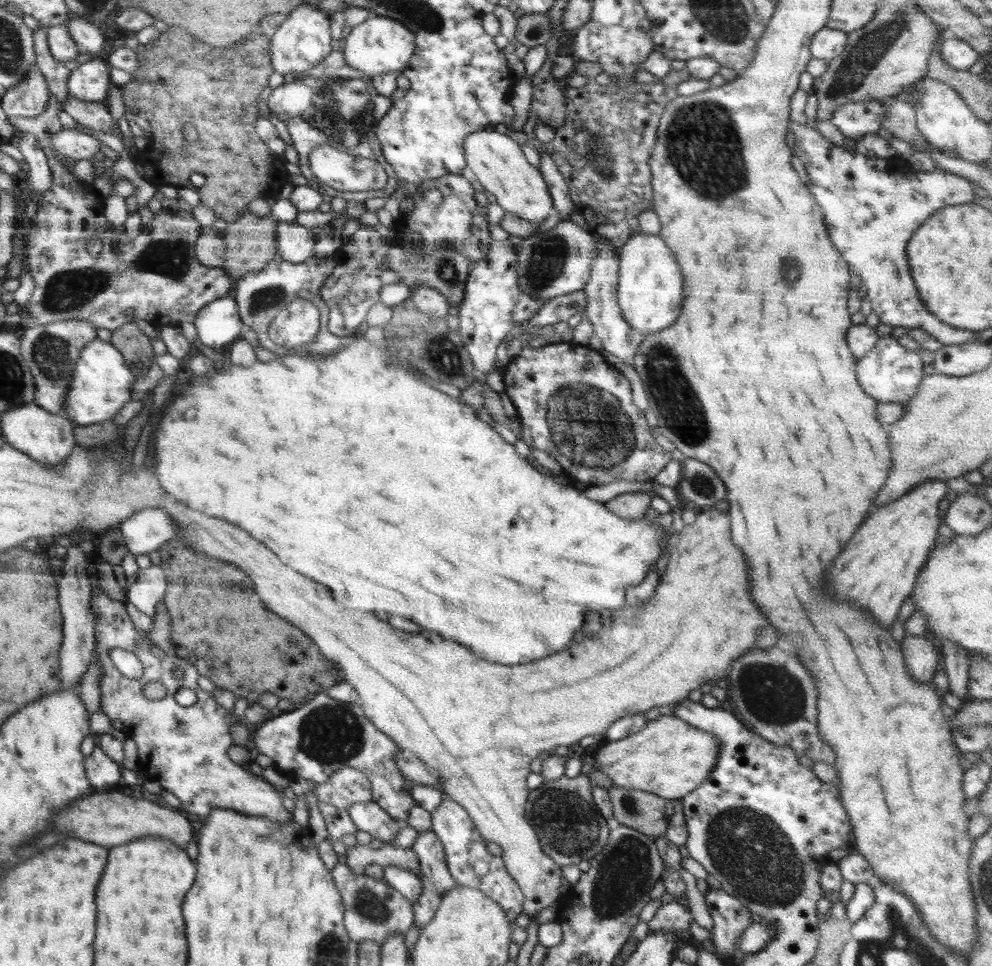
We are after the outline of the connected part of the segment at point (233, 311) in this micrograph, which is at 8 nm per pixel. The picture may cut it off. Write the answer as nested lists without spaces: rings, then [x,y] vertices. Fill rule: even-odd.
[[[232,295],[209,302],[197,312],[193,322],[198,332],[198,339],[207,347],[219,350],[234,343],[242,335],[242,324],[237,302]]]

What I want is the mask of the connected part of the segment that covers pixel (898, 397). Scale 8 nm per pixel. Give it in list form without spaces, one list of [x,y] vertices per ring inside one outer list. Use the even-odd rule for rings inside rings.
[[[882,337],[868,354],[856,363],[856,376],[860,386],[878,403],[908,402],[916,391],[920,381],[925,377],[924,364],[919,352],[907,350],[893,337]]]

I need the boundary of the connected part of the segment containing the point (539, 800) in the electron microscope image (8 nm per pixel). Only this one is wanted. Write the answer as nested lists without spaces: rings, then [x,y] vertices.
[[[580,774],[574,778],[568,778],[564,775],[556,780],[545,780],[538,788],[529,791],[524,809],[524,818],[535,829],[534,832],[538,836],[538,841],[540,841],[544,852],[554,862],[557,862],[561,868],[563,866],[578,865],[583,860],[582,855],[598,844],[600,822],[607,822],[594,802],[592,789],[589,775]]]

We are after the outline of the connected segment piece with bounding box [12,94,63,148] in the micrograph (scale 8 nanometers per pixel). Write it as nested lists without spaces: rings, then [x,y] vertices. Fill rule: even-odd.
[[[49,94],[48,104],[42,114],[32,117],[13,117],[13,126],[18,132],[33,134],[37,141],[41,143],[41,147],[47,148],[51,138],[63,129],[58,118],[58,113],[62,111],[62,106],[63,104],[58,102],[57,98]]]

